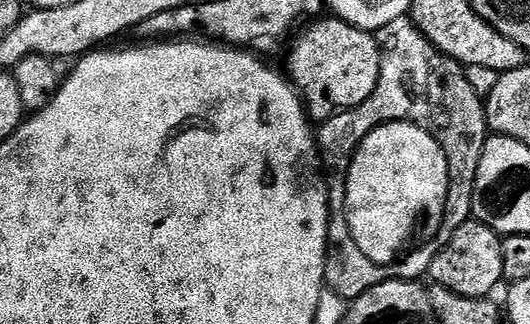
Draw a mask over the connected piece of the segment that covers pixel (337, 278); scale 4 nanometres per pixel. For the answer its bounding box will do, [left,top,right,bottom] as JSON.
[317,16,489,300]

